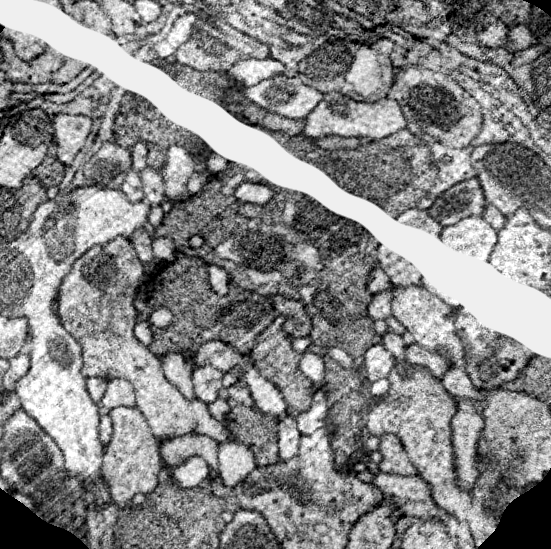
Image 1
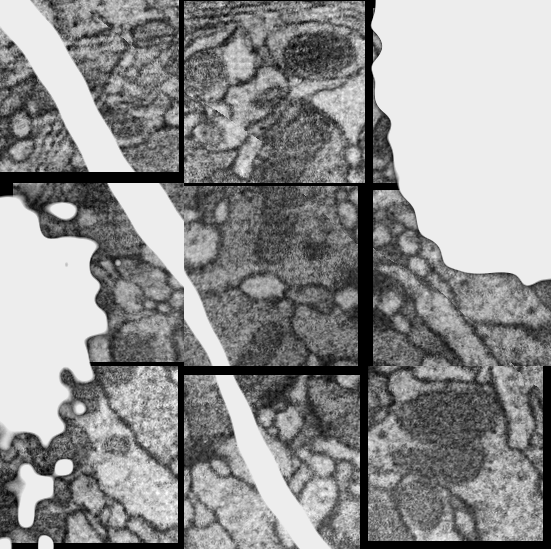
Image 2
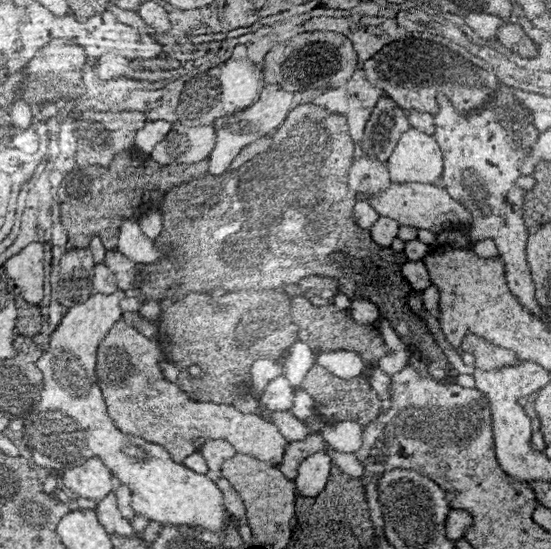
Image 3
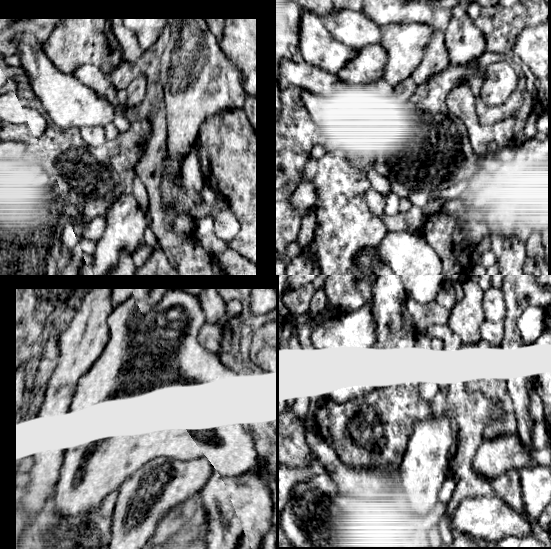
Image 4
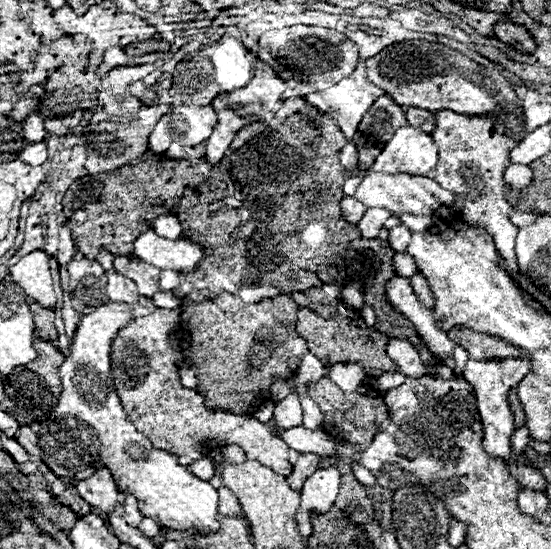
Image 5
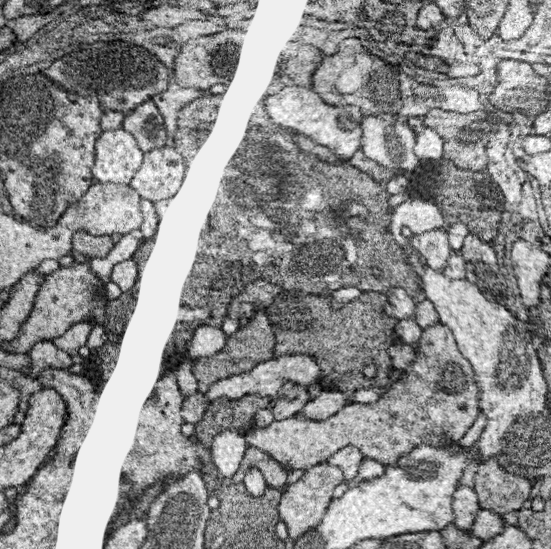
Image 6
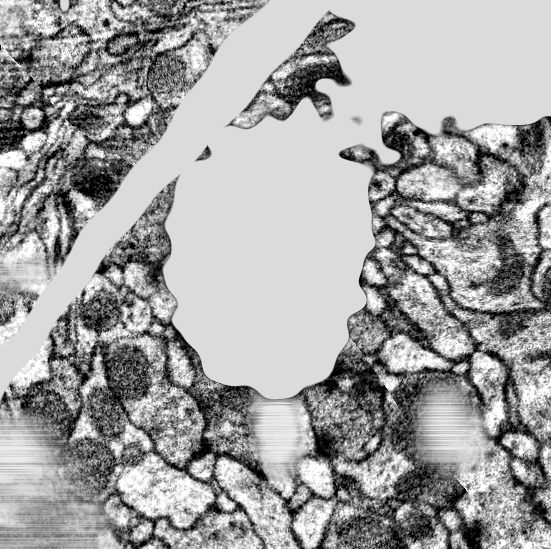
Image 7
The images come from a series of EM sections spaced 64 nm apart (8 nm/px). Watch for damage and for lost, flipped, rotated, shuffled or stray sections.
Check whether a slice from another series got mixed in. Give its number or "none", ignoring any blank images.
4

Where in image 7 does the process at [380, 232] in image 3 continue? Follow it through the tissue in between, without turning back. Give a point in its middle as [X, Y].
[383, 241]

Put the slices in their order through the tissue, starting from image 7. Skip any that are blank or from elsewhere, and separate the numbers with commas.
7, 2, 5, 3, 1, 6

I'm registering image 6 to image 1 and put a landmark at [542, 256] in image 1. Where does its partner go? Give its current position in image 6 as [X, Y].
[47, 129]

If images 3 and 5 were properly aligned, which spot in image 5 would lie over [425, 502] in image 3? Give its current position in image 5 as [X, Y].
[432, 512]

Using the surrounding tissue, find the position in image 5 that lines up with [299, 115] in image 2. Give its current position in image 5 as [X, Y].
[292, 120]

